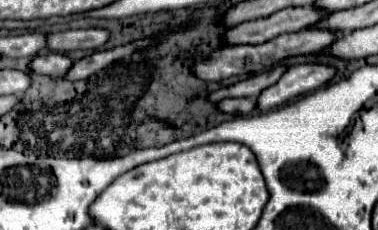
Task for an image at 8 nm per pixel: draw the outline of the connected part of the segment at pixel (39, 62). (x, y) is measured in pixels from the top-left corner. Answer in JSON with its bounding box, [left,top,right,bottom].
[30,51,74,77]

